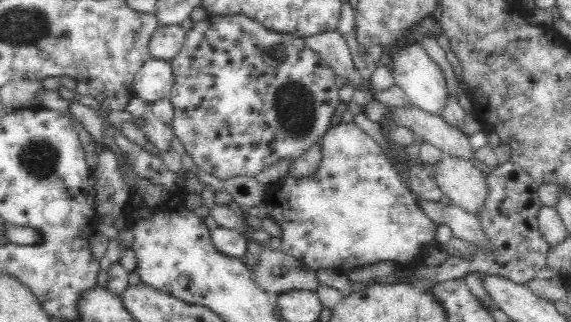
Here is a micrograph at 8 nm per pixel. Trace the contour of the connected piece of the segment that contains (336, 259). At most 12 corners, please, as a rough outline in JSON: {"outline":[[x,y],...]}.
{"outline":[[330,129],[310,177],[263,205],[285,253],[312,270],[437,245],[366,132]]}

